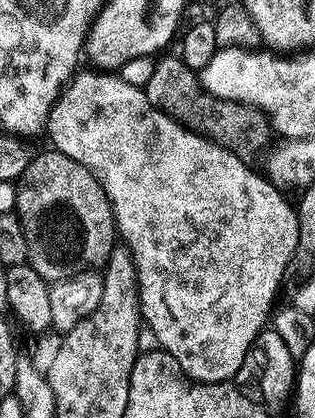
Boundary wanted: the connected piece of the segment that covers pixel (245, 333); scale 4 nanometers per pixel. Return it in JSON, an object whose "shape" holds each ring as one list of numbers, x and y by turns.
{"shape":[[115,72,76,73,63,88,63,93,55,102,47,121,46,133,51,134,50,145,65,156,77,160,77,164,85,164,93,176,105,188,111,201,111,211,115,217,115,229,122,245,133,256,135,275,139,285,139,312,146,329,153,332,156,343,169,356,173,356,183,373,196,382,230,382,232,376,241,368,245,356,251,351,257,335,268,325,267,316,271,305,279,294,279,285,287,274,287,265,291,257,296,257,299,248,299,215,296,207,286,202,279,189,268,182,262,173,254,174,248,163,233,152,221,148,215,142,202,138,187,130,180,122,175,122,165,112,153,108,149,104,146,89,126,83]]}

